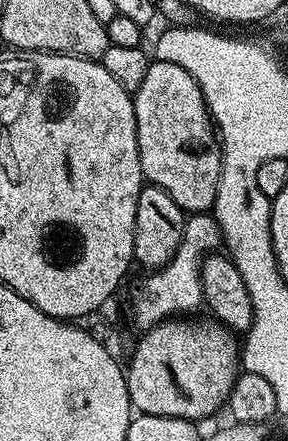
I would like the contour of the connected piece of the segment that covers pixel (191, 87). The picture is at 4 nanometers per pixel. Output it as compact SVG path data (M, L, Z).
M151 60L148 75L144 75L144 83L132 96L136 111L136 139L143 178L149 184L168 191L168 195L172 195L174 202L187 214L213 210L216 187L220 183L222 147L214 120L210 118L206 100L196 79L192 79L192 75L184 71L184 67L176 67L176 63Z

